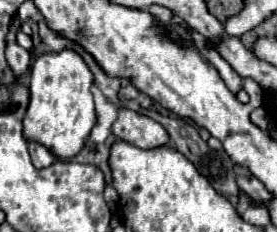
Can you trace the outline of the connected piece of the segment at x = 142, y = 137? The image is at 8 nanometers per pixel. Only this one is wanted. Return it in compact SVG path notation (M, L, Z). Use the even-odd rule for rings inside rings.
M119 109L119 119L113 125L113 135L141 149L157 149L169 145L167 131L159 123L129 109Z

